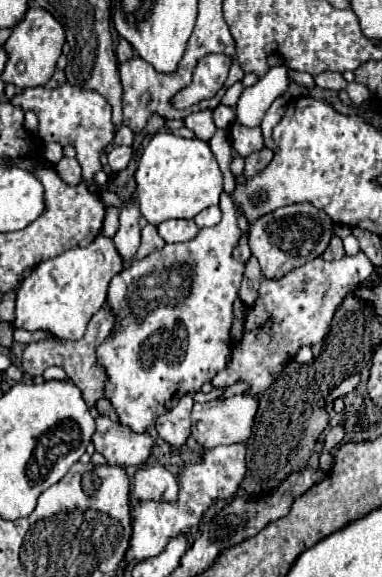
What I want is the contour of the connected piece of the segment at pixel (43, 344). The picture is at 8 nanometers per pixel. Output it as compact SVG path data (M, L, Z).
M103 307L91 317L87 331L85 331L83 339L79 339L79 341L47 339L47 341L39 341L39 343L29 343L23 351L23 371L35 377L35 375L41 375L51 365L63 367L67 377L81 389L85 403L89 407L95 407L95 403L103 397L103 385L105 385L105 371L101 369L101 365L97 365L95 349L97 349L97 345L101 345L101 341L105 341L109 337L109 333L113 331L113 325L115 325L115 317Z

